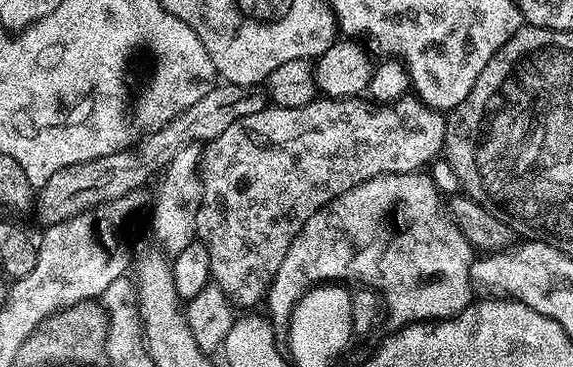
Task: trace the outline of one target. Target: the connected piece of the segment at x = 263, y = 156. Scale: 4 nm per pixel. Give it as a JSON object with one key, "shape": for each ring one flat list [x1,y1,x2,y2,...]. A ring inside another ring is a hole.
{"shape":[[315,97,308,105,300,105,299,107,275,107,273,105,267,105,262,108,260,112,249,114,248,117,241,117,240,120,233,121,232,125,228,126,228,129,224,130,224,133,220,133,214,140,205,144,202,147,202,158,198,164,198,181,202,187,202,200,200,201,200,207,196,213,196,229,194,230,197,242,204,245,204,249,208,249,208,261,210,262,210,277,216,286,221,289,227,297,230,298,231,303,234,304,235,308,238,309,250,309,253,303,261,304,265,300,272,281,276,277,276,273,280,269,280,264,284,262,285,255,288,254,288,245,292,245,292,241,296,237,296,233,300,233,300,229,304,229,304,221,308,221,308,217,312,217,312,213,316,213,322,207,328,206,330,202,336,197,340,197,348,189,352,189,356,185,360,185,364,181,368,181,372,177,377,175,395,175,396,173,408,173,409,171,421,172,423,168,434,162,435,159,439,158,443,154,446,146,446,115,443,112,435,111,433,107,429,107,427,103,422,102,417,97,403,97,395,100,391,105,389,103,377,103,371,101,366,97,355,97,352,99,331,99,329,97]]}

